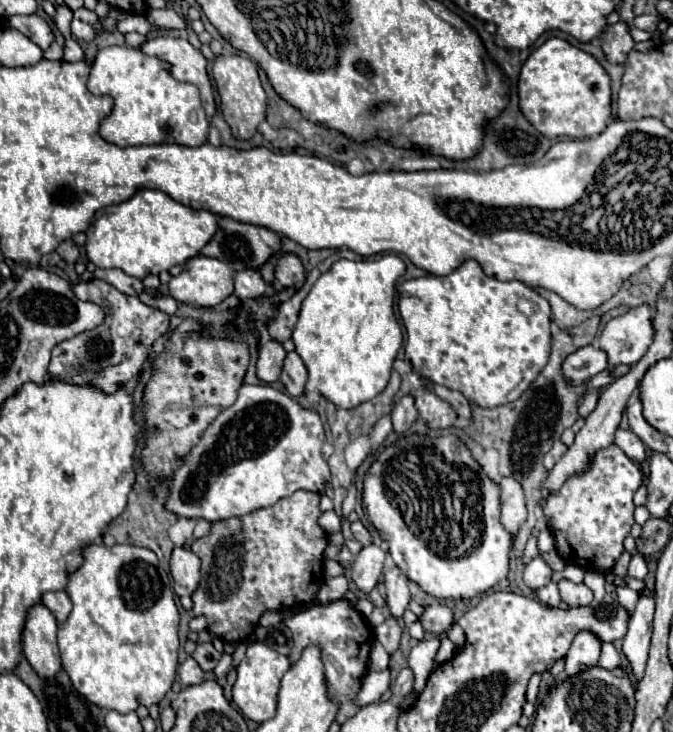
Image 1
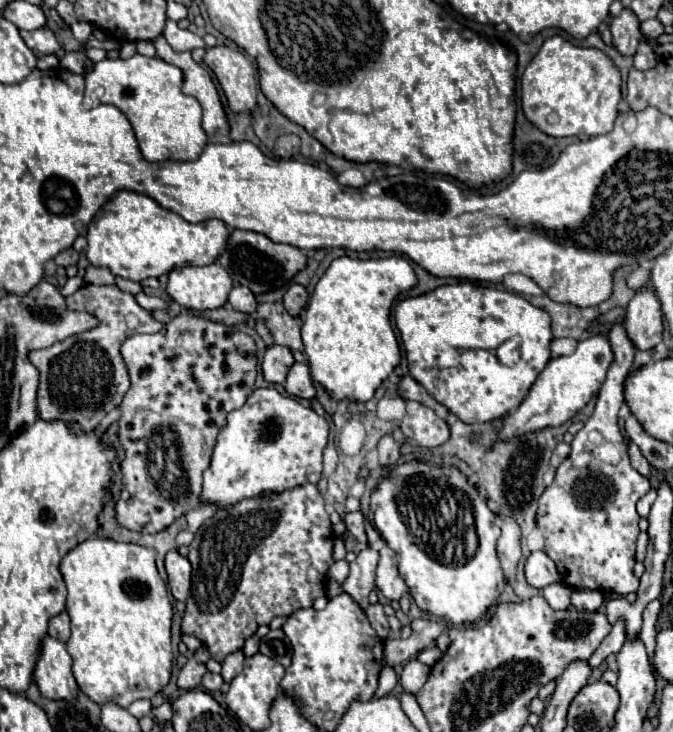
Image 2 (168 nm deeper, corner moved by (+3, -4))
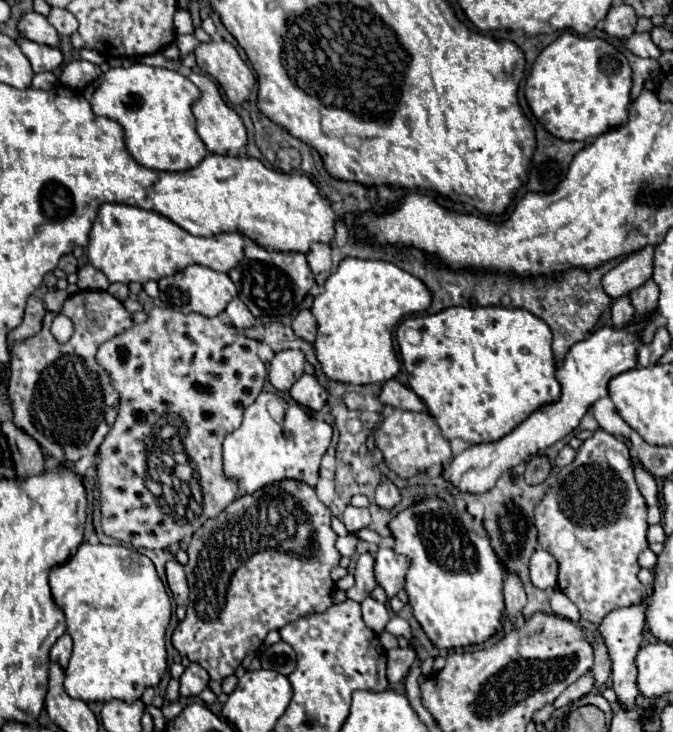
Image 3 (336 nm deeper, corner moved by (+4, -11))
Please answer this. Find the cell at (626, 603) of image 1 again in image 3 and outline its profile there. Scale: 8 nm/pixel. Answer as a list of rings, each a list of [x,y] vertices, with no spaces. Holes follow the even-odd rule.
[[[589,671],[589,673],[585,673],[583,677],[579,677],[571,687],[567,687],[567,689],[555,699],[553,707],[555,707],[555,709],[563,709],[563,707],[567,707],[569,703],[573,703],[575,699],[581,699],[583,695],[587,695],[591,689],[593,689],[593,677],[591,677],[591,671]]]

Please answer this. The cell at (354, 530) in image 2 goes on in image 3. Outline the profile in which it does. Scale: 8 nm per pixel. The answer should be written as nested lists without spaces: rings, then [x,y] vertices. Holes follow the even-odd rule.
[[[347,505],[341,521],[345,523],[347,531],[357,531],[357,529],[363,529],[363,527],[369,527],[371,525],[371,515],[369,515],[369,509],[367,507]]]

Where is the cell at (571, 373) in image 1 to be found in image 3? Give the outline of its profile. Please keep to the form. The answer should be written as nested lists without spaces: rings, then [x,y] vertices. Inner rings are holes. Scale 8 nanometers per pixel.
[[[635,317],[629,325],[615,329],[615,327],[601,327],[593,331],[587,339],[575,343],[563,365],[557,369],[557,379],[561,383],[561,399],[557,403],[545,405],[539,411],[531,413],[515,431],[505,435],[495,443],[471,445],[443,469],[443,477],[463,493],[487,493],[511,467],[527,461],[527,457],[537,455],[545,447],[553,445],[555,441],[563,439],[571,431],[577,429],[585,411],[601,397],[607,395],[607,383],[629,369],[637,367],[637,347],[641,345],[641,331],[647,327],[647,317]]]

